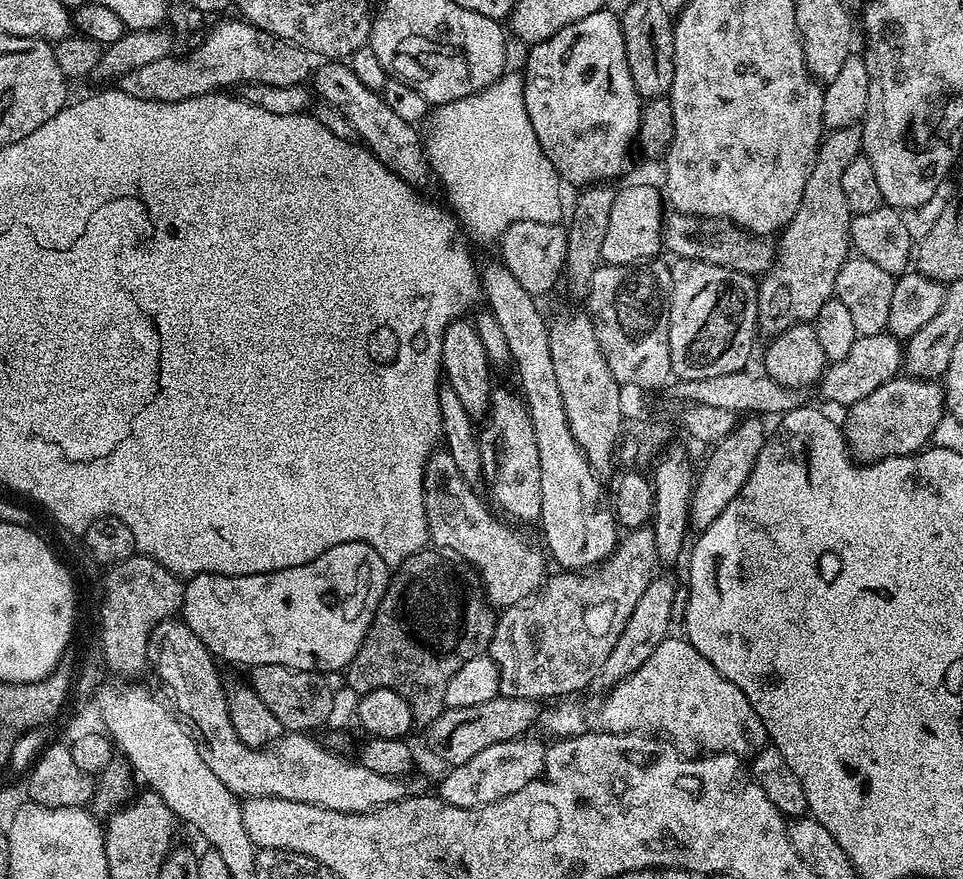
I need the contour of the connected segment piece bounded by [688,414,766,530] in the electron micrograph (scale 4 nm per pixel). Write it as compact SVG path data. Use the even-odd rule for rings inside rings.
M752 414L747 418L741 419L726 438L722 438L711 449L712 454L704 466L704 470L695 477L692 490L692 505L688 511L688 519L691 527L696 530L703 530L734 502L738 490L746 486L750 474L754 470L754 462L758 462L758 454L762 454L762 446L766 439L764 424L759 415Z

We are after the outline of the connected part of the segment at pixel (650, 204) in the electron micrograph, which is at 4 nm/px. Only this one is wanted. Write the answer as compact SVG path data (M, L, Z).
M628 184L617 191L614 206L610 206L610 226L602 242L601 261L604 264L639 265L662 252L666 200L661 189L652 184Z

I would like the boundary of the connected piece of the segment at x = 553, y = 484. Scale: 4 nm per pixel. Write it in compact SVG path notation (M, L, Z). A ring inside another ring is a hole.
M496 262L496 264L488 264L480 272L480 285L482 287L483 295L488 296L487 307L492 311L493 314L498 318L498 324L502 326L502 332L506 334L506 343L510 345L510 354L514 361L514 368L516 364L516 372L520 375L520 384L522 389L522 395L525 403L528 405L528 412L531 414L532 425L534 426L534 436L538 442L538 464L540 466L540 481L542 482L542 506L540 507L540 519L538 521L538 527L544 531L544 544L543 547L546 549L547 555L552 556L561 565L559 566L564 570L591 570L604 563L618 547L618 525L616 523L616 513L613 505L610 503L610 496L604 493L604 488L600 485L597 469L590 466L590 462L586 458L583 448L578 446L578 442L574 438L574 434L570 430L570 422L566 418L566 406L562 400L562 390L560 389L560 383L558 382L558 374L554 370L554 358L552 357L552 350L550 348L550 338L548 337L548 329L550 327L549 321L544 321L542 313L536 309L537 301L527 292L524 287L518 282L518 278L514 276L506 267L503 262Z

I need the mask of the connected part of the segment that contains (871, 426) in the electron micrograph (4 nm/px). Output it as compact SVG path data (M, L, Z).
M900 374L897 375L896 379L886 382L882 386L878 386L878 390L874 390L874 394L866 394L866 398L862 398L862 402L854 402L847 409L847 412L848 417L842 420L842 431L844 439L848 441L848 450L857 461L875 462L885 460L891 456L915 456L917 452L921 451L933 439L935 428L942 422L946 415L945 385L936 380L917 380L915 376Z

